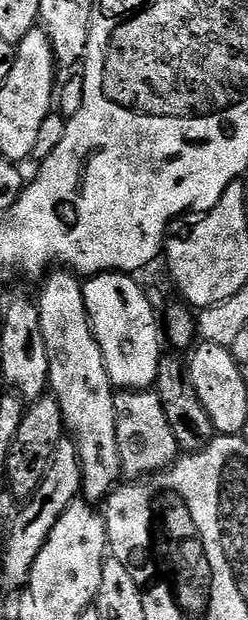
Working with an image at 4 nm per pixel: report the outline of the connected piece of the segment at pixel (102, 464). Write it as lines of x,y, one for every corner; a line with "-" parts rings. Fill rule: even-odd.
51,271
46,274
43,283
37,304
41,331
45,334
45,351
49,351
49,389
63,408
66,432
79,447
83,471
82,496
92,503
99,503
111,496
111,490
120,484
124,476
117,447
117,390
111,384
103,351
91,326
83,281
71,271

